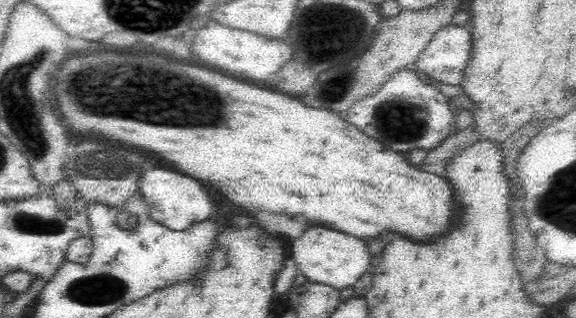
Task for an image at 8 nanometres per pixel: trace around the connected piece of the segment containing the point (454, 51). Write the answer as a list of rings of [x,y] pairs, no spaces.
[[[464,19],[437,29],[429,44],[417,57],[414,69],[429,74],[429,78],[443,82],[449,91],[460,86],[465,76],[465,64],[472,51],[471,28]]]

